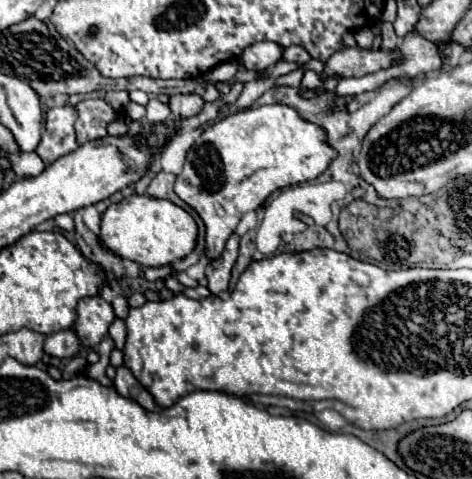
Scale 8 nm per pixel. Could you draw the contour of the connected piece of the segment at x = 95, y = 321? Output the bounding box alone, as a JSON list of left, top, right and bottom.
[74,295,116,349]

